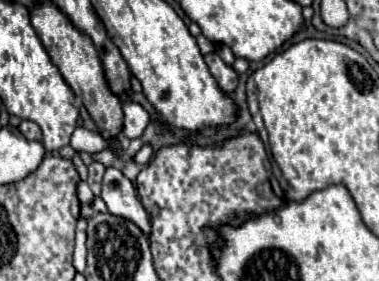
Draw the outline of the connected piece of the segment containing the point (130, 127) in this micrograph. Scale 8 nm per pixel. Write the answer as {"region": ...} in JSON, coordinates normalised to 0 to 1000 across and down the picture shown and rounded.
{"region":[[[338,352],[338,367],[322,367],[322,402],[327,402],[327,445],[322,445],[317,488],[332,488],[332,495],[369,488],[385,445],[396,438],[391,395],[369,367],[348,367]]]}

